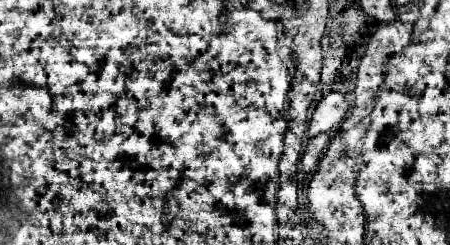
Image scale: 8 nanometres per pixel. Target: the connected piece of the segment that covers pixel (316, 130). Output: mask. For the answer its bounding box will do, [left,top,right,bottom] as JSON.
[309,92,349,138]

